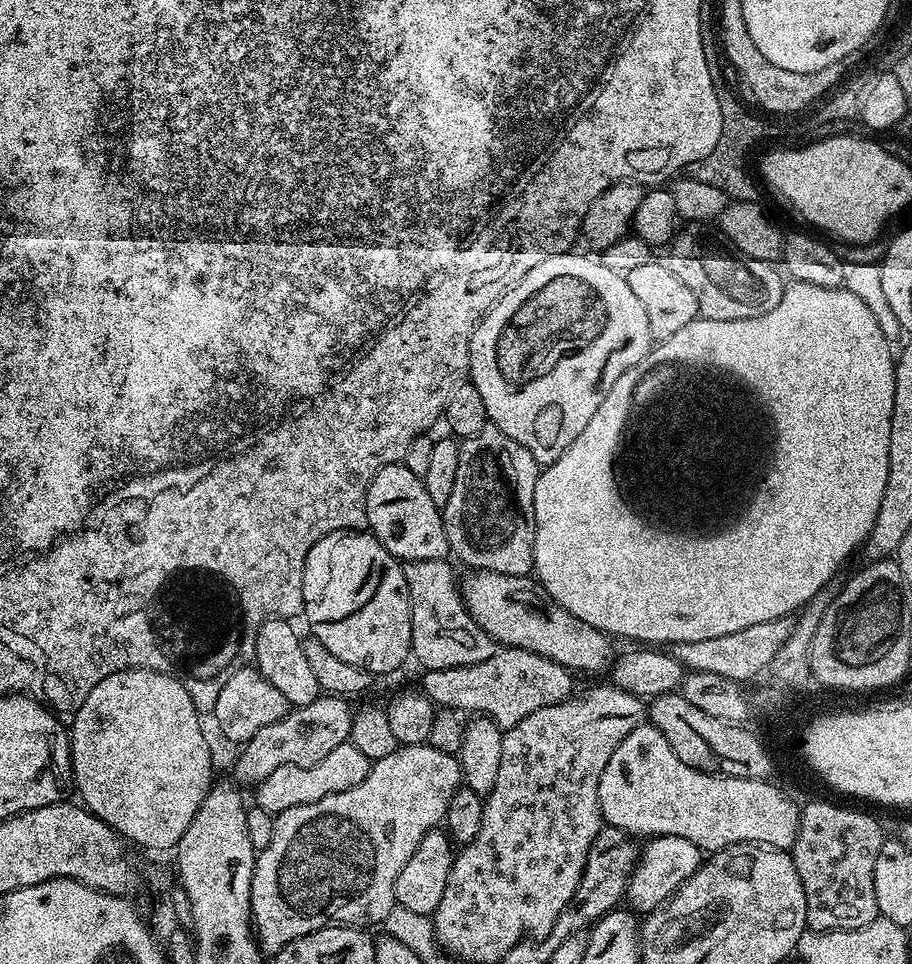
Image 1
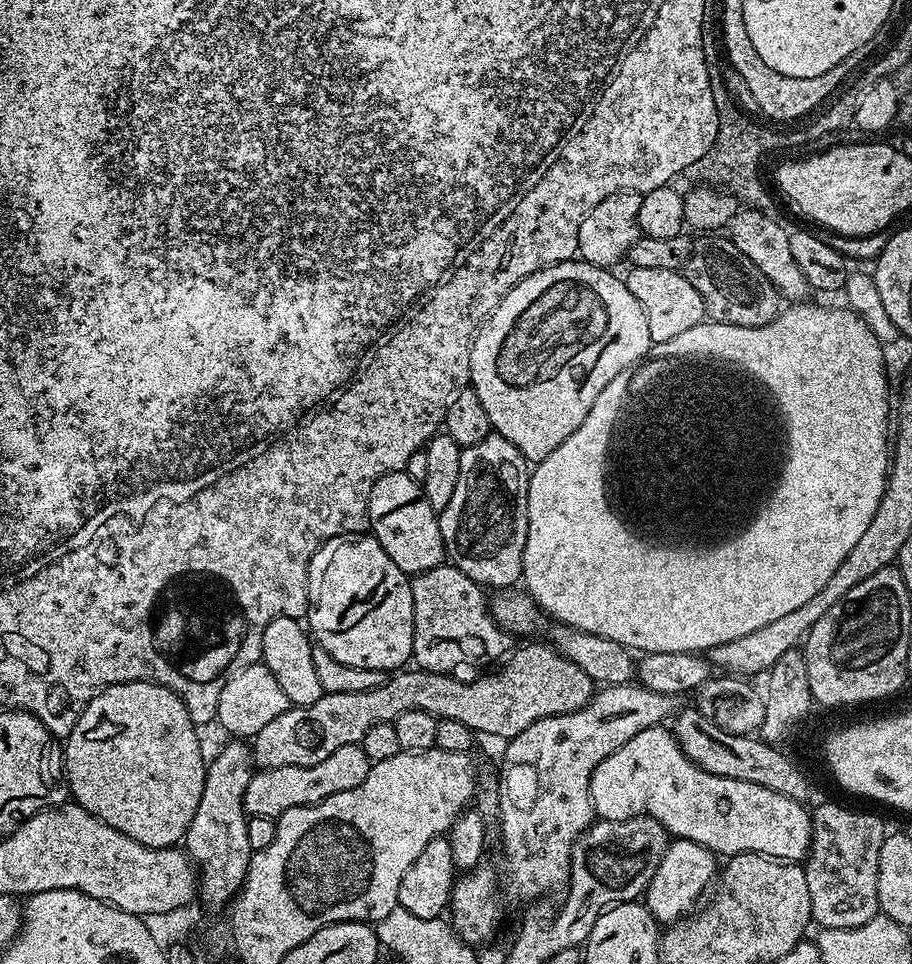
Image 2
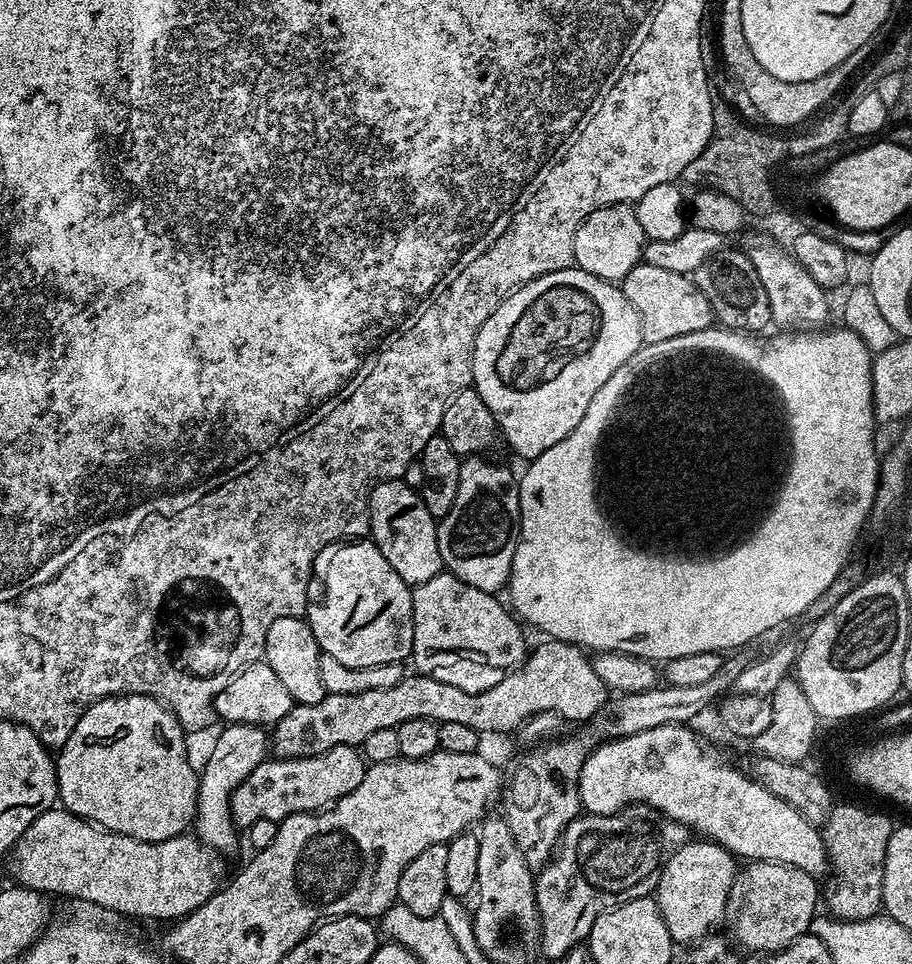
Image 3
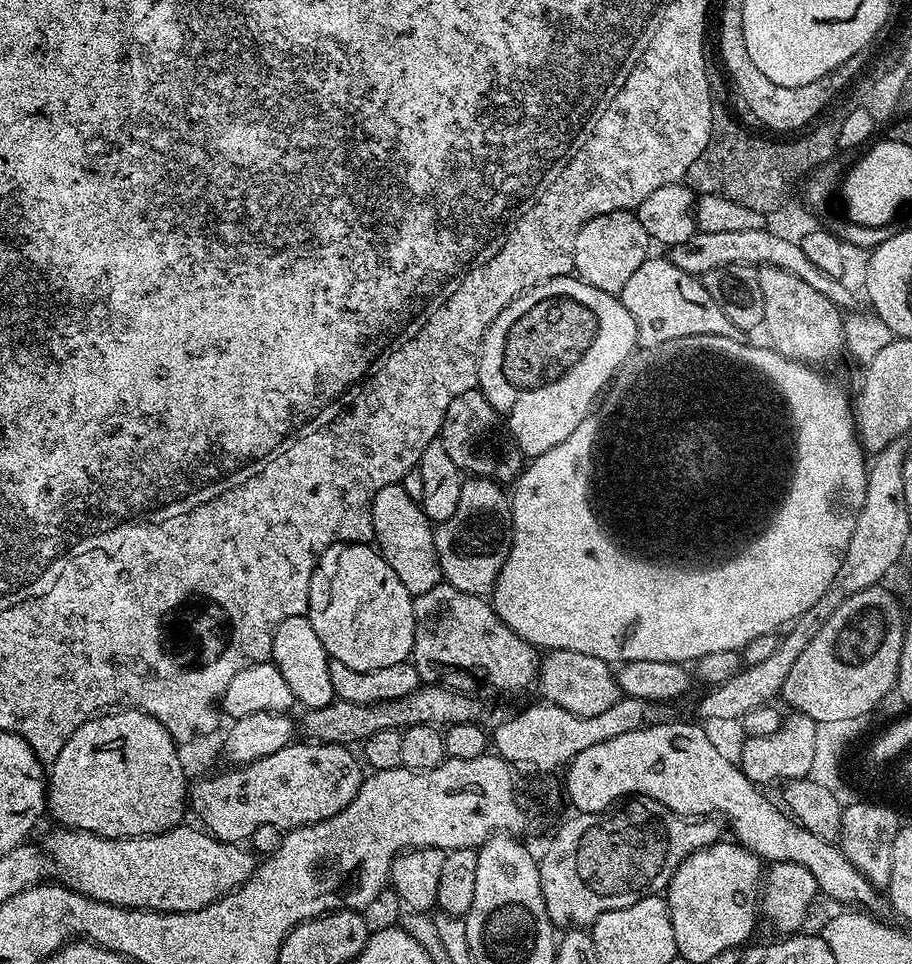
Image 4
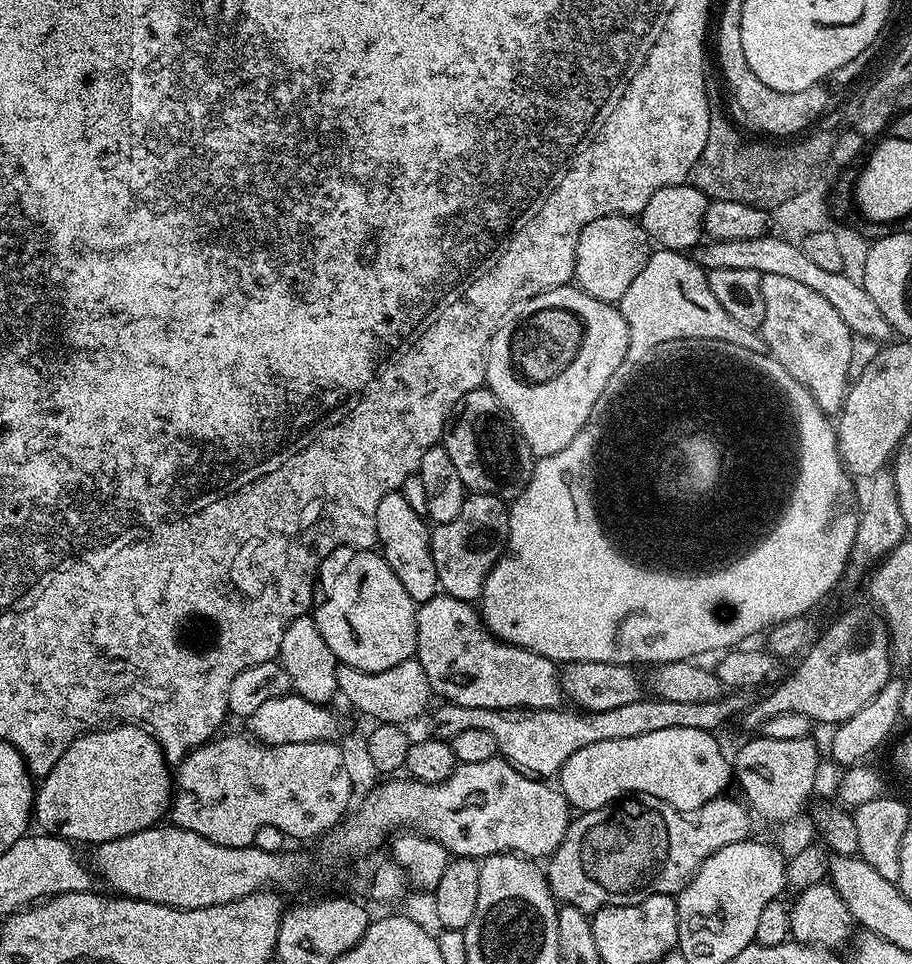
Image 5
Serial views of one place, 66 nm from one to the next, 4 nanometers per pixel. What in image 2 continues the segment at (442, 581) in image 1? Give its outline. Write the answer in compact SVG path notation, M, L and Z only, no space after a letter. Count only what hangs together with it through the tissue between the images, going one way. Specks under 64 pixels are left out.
M451 562L411 577L414 602L414 646L412 660L425 672L451 673L461 656L468 664L500 662L513 651L513 637L492 617L485 589Z

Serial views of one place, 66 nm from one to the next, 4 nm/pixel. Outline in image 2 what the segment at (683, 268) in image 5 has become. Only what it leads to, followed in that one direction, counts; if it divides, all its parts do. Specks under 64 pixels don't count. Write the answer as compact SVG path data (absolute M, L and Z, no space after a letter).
M629 267L626 283L630 294L638 298L638 306L646 310L646 326L650 326L650 338L653 345L667 342L670 338L678 338L686 330L705 323L706 313L702 294L690 286L683 271L671 268L670 270L642 270Z

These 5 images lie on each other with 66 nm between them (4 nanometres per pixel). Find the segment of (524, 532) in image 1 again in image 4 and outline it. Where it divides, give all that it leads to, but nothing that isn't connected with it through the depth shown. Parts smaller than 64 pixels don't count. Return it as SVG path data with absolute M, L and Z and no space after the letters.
M465 479L454 518L435 525L436 553L443 583L466 594L487 597L512 549L512 502L494 480Z

